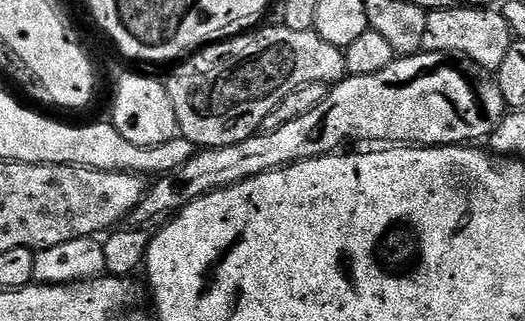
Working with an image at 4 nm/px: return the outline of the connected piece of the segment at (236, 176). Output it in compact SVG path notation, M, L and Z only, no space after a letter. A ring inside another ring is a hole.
M420 52L410 56L396 57L389 68L377 72L373 76L348 76L336 82L328 89L325 100L313 108L313 112L305 112L305 116L297 116L297 120L289 120L289 124L281 124L276 130L263 130L249 136L249 140L241 140L237 144L222 146L219 150L203 148L196 152L179 170L172 174L162 175L155 187L148 189L143 198L131 209L129 222L135 228L147 228L176 212L184 210L190 202L201 196L211 194L215 190L223 190L227 186L236 186L238 182L249 180L253 176L261 176L270 170L280 170L283 166L292 166L294 162L304 162L306 158L319 158L323 154L336 153L346 142L371 142L367 144L414 144L417 146L457 146L460 144L478 143L478 138L490 139L495 127L499 125L504 114L508 113L507 101L501 96L498 81L482 66L475 62L460 60L449 54Z

